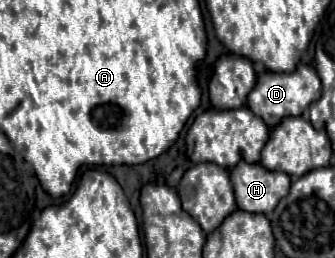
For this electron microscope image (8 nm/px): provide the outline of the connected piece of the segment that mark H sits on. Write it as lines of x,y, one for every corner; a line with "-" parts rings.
260,163
236,165
230,171
236,205
248,213
268,215
290,191
292,179
282,171
268,171

